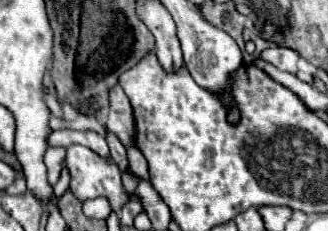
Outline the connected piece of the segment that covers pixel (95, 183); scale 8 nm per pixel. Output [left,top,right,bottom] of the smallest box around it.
[67,146,129,212]

